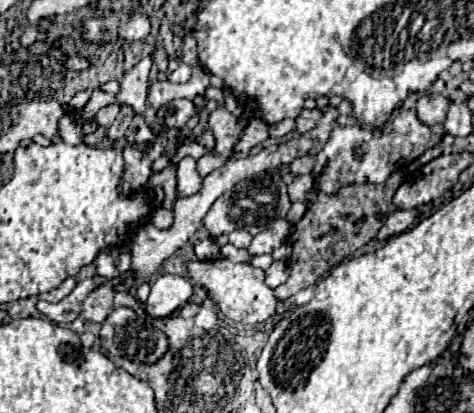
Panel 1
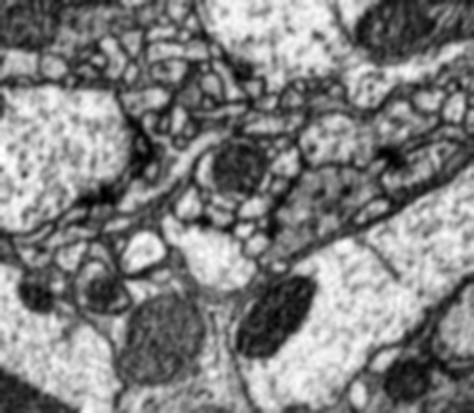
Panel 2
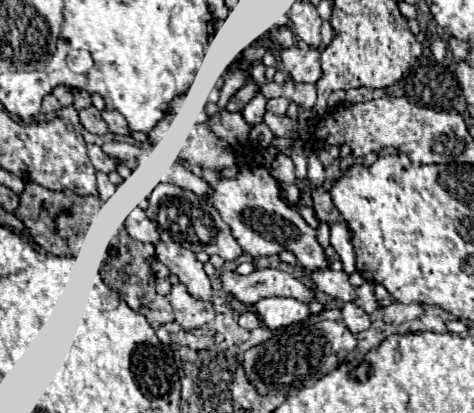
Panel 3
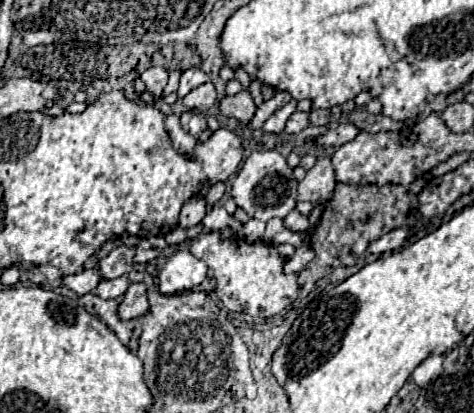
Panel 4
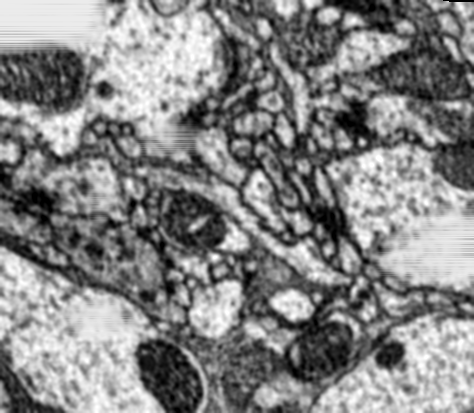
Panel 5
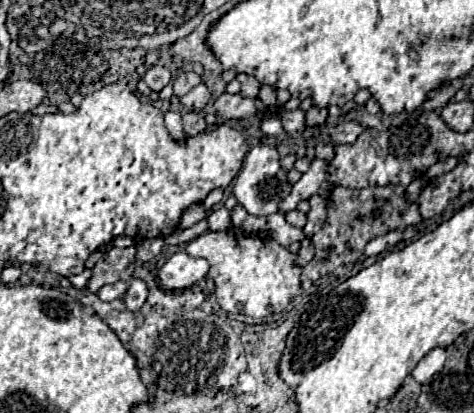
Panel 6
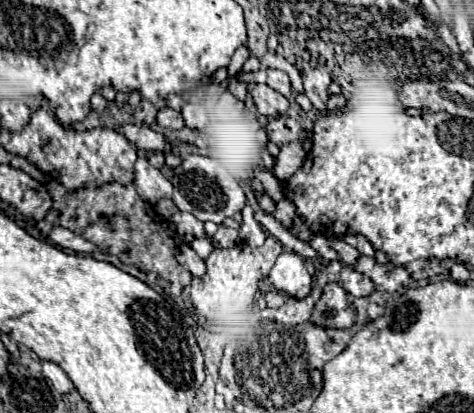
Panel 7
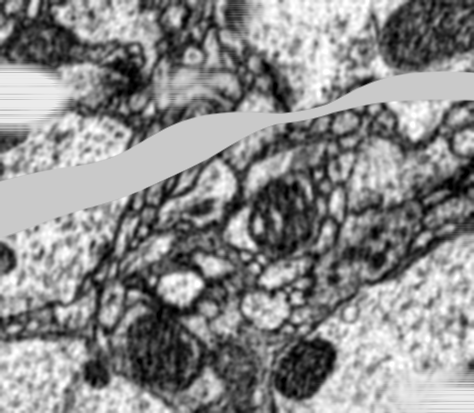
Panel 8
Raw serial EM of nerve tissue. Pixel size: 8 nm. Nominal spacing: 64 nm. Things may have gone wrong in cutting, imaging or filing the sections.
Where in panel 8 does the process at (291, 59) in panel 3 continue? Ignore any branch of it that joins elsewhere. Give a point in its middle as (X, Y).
(172, 18)

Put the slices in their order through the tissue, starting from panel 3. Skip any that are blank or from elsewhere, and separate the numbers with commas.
3, 8, 5, 1, 2, 7, 4, 6

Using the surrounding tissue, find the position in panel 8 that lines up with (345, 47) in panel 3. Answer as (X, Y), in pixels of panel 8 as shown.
(133, 1)

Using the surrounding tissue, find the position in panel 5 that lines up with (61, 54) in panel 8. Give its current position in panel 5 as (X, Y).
(406, 81)

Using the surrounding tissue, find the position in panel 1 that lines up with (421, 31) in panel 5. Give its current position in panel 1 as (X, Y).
(8, 39)

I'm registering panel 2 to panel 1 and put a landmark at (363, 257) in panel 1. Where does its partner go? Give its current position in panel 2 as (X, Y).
(345, 237)

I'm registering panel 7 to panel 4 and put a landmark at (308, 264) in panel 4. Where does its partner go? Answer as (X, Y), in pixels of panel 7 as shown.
(178, 262)

